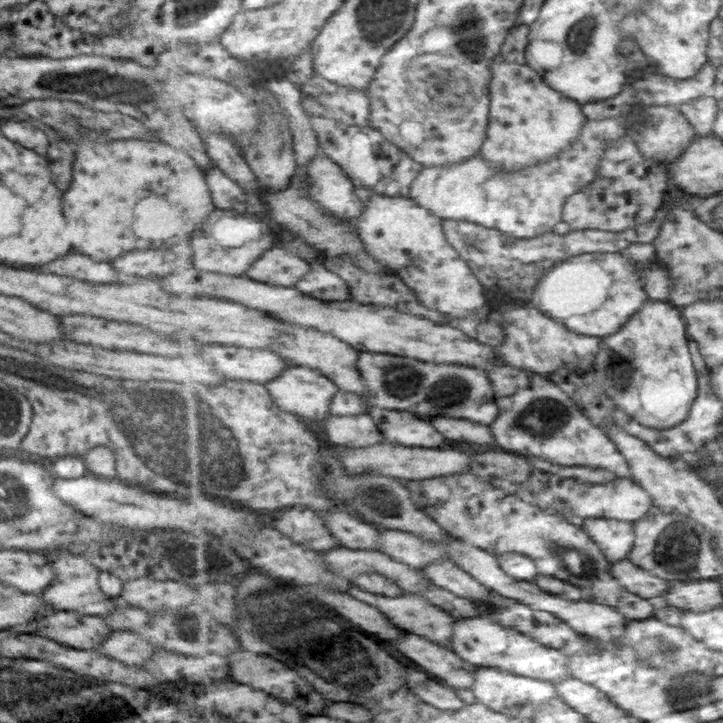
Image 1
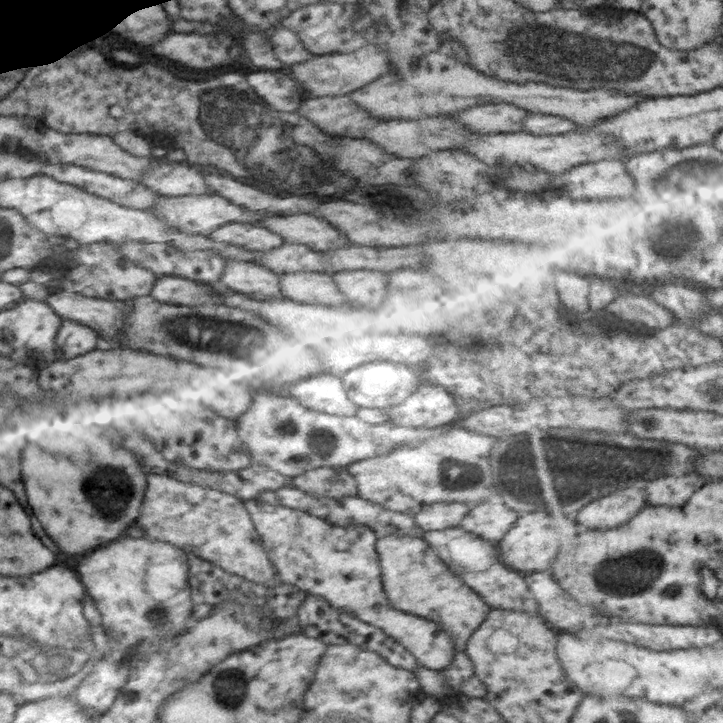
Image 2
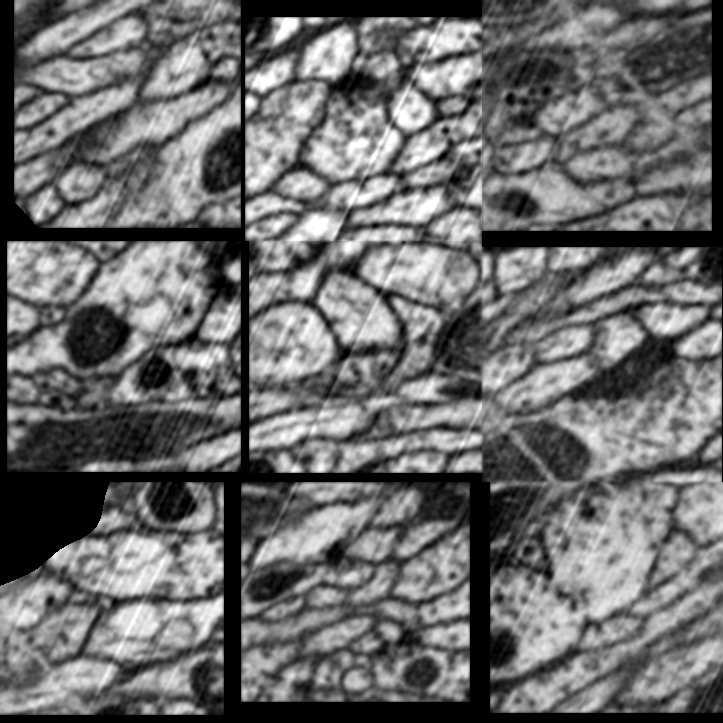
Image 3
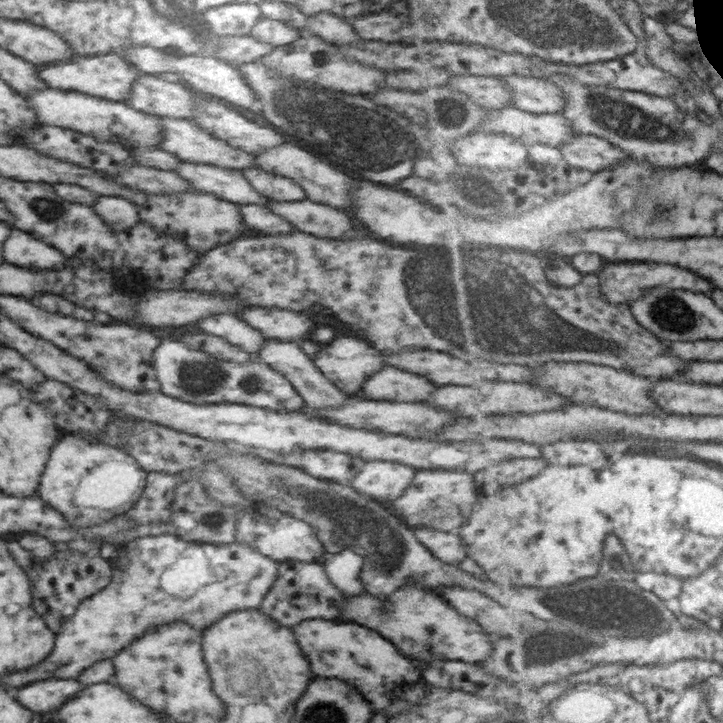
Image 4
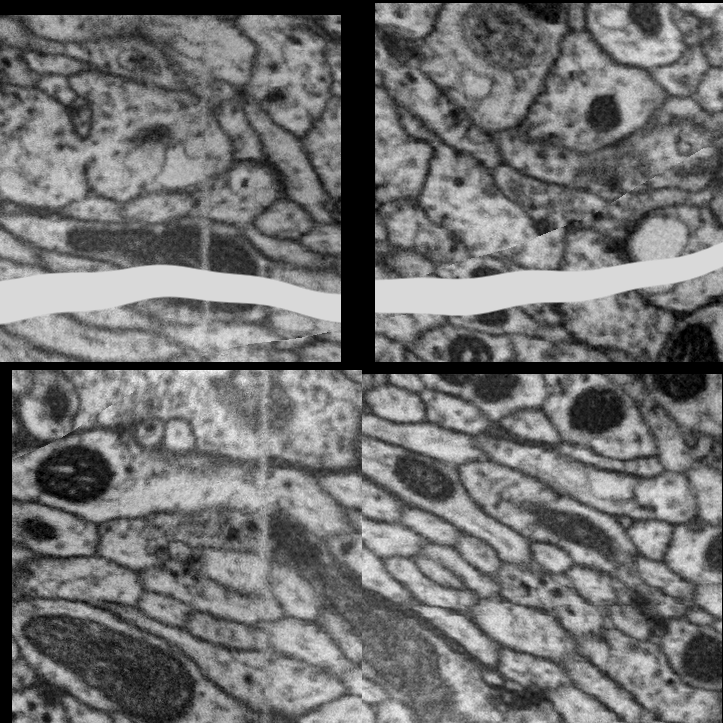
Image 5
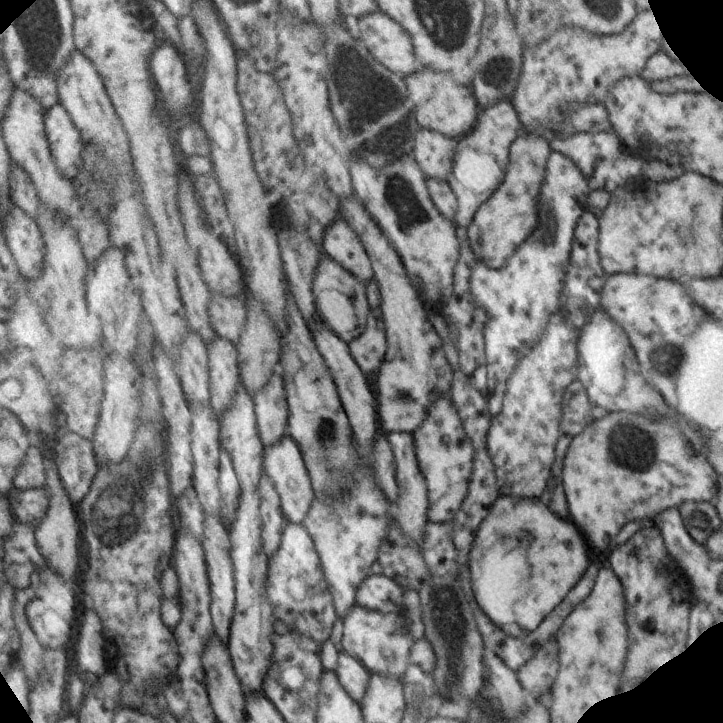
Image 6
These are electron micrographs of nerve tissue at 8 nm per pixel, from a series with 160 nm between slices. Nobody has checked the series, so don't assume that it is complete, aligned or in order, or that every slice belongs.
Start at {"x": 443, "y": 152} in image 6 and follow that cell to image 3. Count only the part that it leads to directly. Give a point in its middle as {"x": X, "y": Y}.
{"x": 517, "y": 267}

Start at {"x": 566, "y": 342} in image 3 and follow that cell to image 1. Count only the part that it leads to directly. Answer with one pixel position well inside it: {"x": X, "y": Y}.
{"x": 237, "y": 363}

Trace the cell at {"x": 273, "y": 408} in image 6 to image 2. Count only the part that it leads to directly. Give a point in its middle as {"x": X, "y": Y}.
{"x": 260, "y": 284}

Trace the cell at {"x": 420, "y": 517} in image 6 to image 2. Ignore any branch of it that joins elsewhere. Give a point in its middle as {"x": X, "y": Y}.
{"x": 227, "y": 400}

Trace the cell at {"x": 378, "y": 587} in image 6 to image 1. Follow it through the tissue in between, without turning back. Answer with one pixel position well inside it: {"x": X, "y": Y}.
{"x": 617, "y": 538}

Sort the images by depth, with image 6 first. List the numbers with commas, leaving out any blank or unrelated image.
6, 2, 5, 1, 4, 3

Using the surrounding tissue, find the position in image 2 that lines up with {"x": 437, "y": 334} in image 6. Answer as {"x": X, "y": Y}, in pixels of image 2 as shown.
{"x": 327, "y": 466}

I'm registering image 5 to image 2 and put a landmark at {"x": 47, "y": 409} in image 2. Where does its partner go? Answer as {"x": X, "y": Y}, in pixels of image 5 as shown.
{"x": 690, "y": 482}

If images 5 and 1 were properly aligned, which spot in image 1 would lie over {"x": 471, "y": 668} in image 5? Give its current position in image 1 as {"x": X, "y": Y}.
{"x": 428, "y": 687}

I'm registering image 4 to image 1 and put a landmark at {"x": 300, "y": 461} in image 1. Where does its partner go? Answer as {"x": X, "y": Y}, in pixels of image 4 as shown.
{"x": 353, "y": 290}

